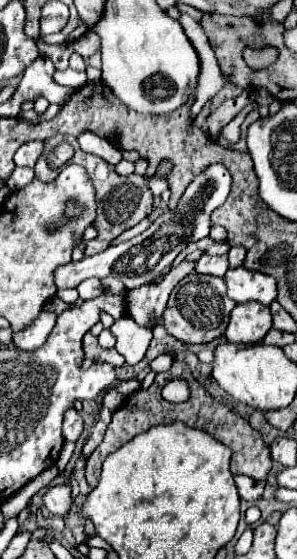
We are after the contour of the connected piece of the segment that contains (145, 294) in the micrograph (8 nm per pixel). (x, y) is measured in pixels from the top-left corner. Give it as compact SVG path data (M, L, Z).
M182 261L178 267L172 267L158 283L142 285L138 289L128 291L128 315L146 329L154 329L154 321L158 321L166 309L170 291L176 283L194 271L194 263Z

